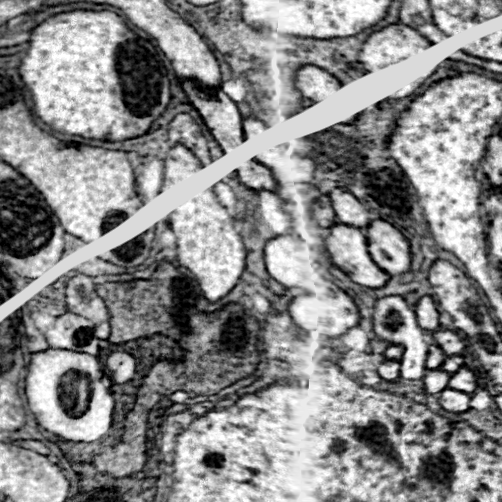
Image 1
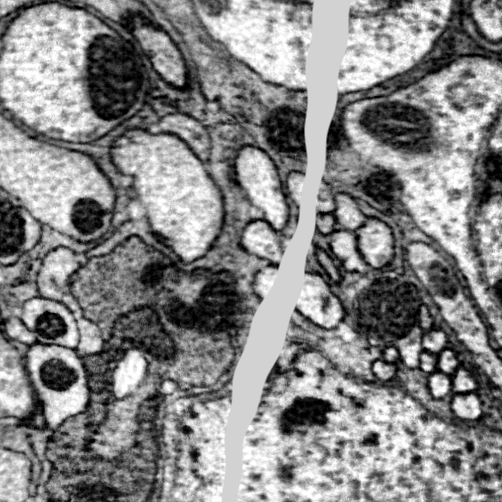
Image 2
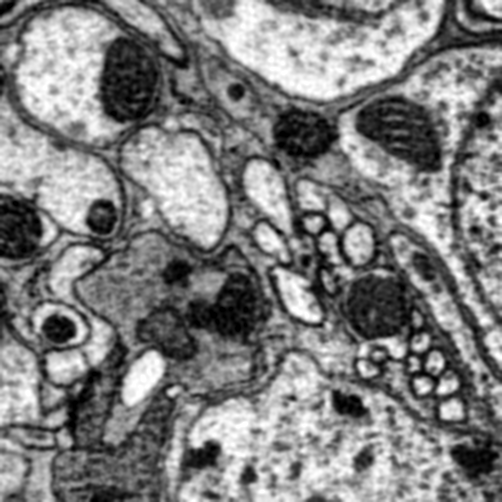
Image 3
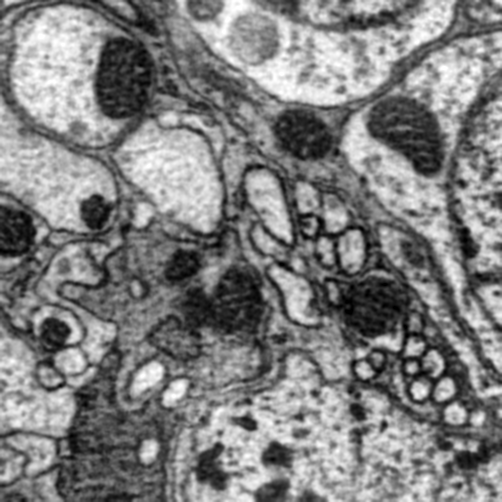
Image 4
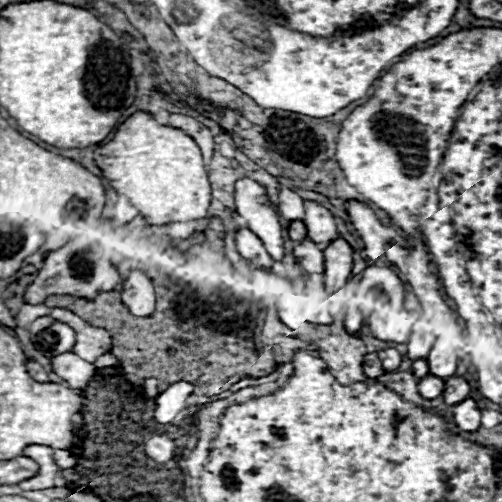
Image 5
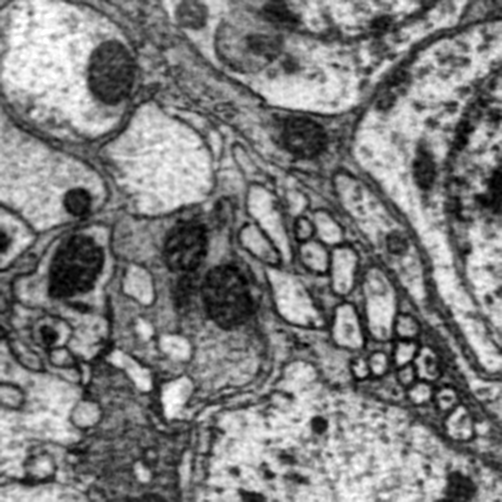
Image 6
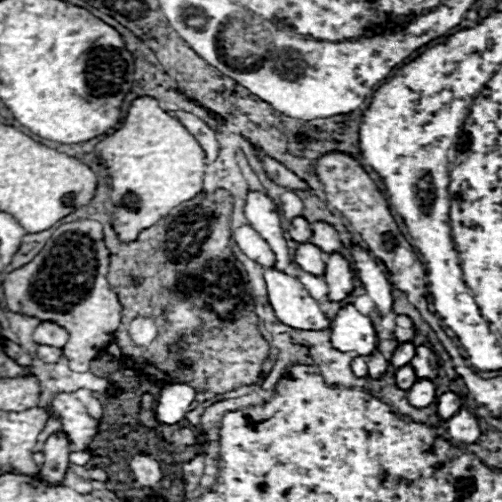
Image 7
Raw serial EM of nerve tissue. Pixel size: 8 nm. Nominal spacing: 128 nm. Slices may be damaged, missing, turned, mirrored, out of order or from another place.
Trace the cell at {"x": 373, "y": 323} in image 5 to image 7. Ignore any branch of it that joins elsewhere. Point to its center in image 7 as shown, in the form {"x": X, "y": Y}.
{"x": 373, "y": 278}

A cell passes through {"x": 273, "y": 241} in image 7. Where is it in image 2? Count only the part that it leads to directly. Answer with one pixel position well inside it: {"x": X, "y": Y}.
{"x": 257, "y": 175}

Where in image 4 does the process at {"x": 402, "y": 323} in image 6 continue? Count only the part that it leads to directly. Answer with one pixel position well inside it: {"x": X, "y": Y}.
{"x": 415, "y": 322}

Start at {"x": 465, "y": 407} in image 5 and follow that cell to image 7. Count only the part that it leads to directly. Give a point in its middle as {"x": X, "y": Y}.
{"x": 464, "y": 427}

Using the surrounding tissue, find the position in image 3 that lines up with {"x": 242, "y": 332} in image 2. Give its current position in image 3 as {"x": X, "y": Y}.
{"x": 260, "y": 335}

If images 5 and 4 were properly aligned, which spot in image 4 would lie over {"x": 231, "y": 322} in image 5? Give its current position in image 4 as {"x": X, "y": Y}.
{"x": 233, "y": 316}

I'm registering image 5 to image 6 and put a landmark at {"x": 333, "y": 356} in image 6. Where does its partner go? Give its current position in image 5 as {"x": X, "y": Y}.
{"x": 344, "y": 353}

